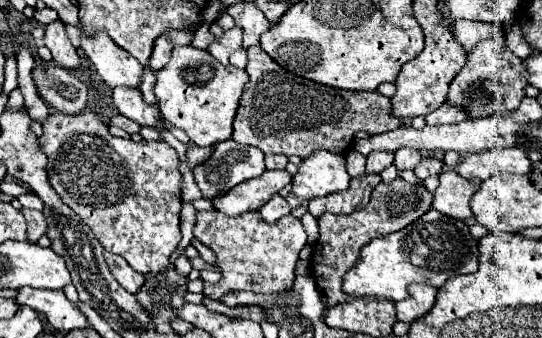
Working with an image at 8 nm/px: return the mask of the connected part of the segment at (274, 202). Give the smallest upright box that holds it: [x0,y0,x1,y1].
[261,194,291,224]

